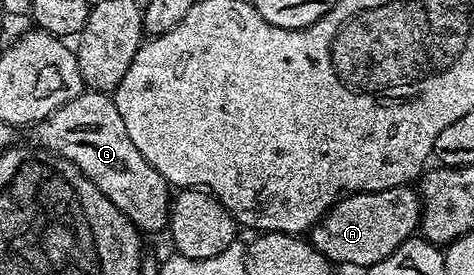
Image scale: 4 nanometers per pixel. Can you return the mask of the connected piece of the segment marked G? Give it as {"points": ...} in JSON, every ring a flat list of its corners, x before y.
{"points":[[84,91,48,115,45,121,39,121,33,126,32,133,33,144,39,150,49,150,69,161,135,230,146,234,167,228,172,187,164,175,160,175,160,171,136,151,136,143,128,139,124,119,120,119,120,111,116,111,113,96,102,91]]}

